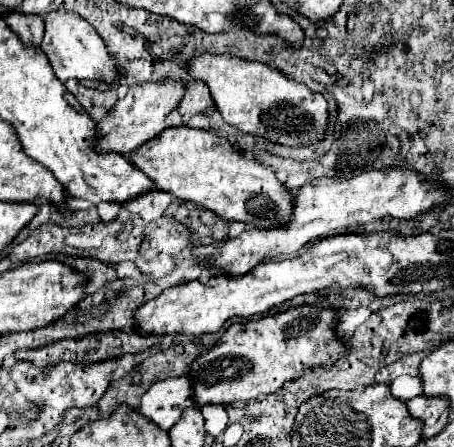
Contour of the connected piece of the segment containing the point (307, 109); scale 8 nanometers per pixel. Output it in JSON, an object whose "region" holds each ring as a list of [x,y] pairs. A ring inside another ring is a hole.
{"region":[[[201,54],[185,64],[185,68],[209,88],[211,100],[223,120],[241,132],[259,134],[285,146],[315,146],[325,134],[329,122],[327,100],[267,64],[247,62],[231,54]]]}

